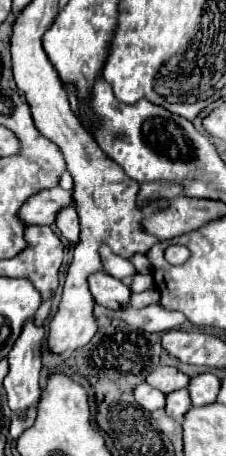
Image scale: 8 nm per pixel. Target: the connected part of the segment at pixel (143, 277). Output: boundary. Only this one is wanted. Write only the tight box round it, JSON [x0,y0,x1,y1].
[131,274,153,292]

